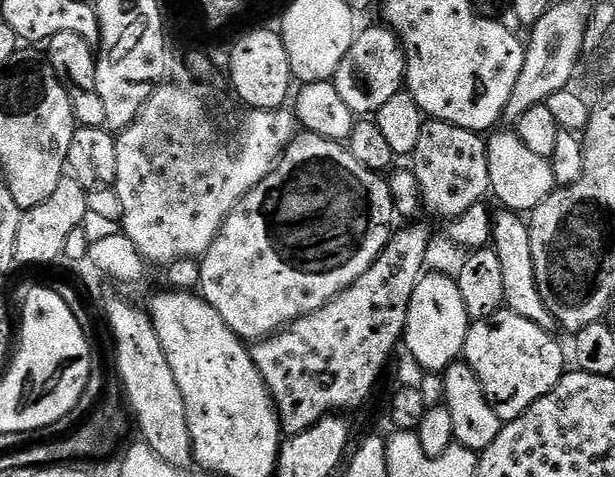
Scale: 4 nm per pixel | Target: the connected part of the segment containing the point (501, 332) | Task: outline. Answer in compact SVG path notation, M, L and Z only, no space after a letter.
M506 309L493 313L493 317L474 320L468 327L462 358L477 373L493 413L501 417L503 424L521 417L533 401L545 397L565 374L563 347L555 337L541 329L541 325L533 325L533 321L525 321L525 317Z

